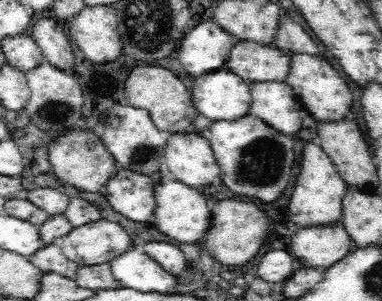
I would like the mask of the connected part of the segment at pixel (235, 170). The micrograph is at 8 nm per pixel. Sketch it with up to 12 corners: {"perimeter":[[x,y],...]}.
{"perimeter":[[250,114],[212,122],[231,192],[275,202],[296,166],[291,135]]}

